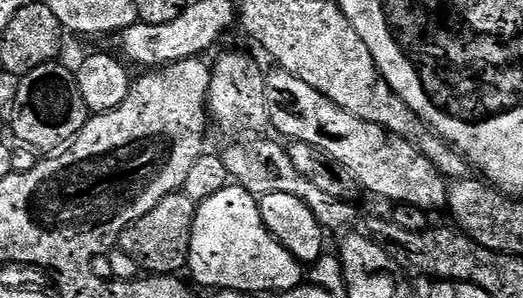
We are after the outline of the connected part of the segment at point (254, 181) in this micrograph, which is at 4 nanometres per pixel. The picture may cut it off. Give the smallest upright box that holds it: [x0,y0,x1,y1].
[223,138,356,232]

